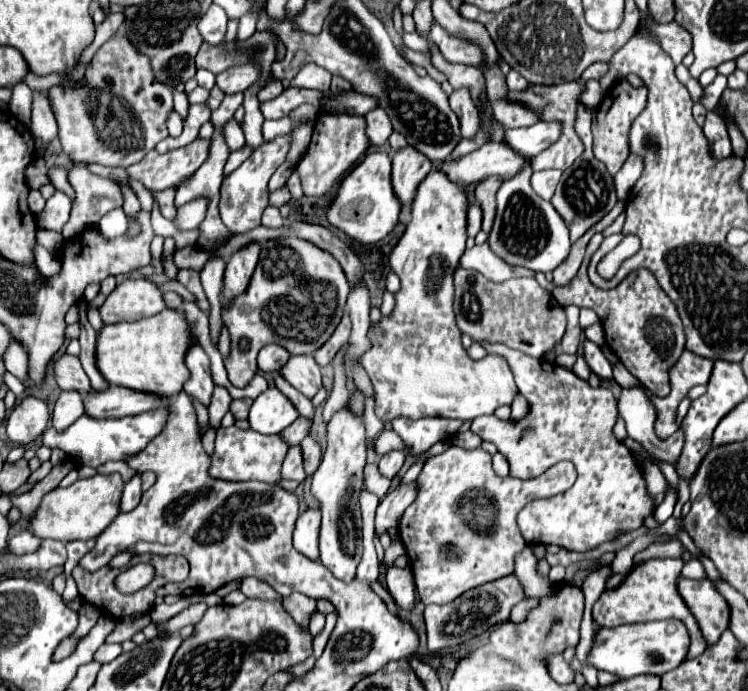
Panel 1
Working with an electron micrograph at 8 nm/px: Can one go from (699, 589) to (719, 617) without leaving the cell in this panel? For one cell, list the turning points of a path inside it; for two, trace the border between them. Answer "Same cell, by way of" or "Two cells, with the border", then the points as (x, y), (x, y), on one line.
Same cell, by way of (713, 602)

